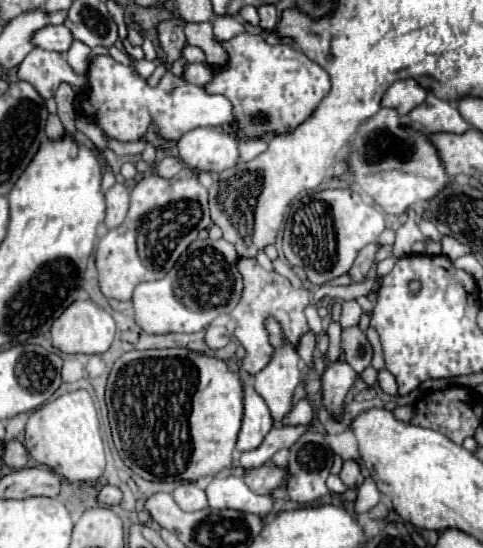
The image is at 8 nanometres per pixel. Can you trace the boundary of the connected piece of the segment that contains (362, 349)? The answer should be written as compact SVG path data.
M354 326L354 328L342 328L342 342L340 348L344 352L346 362L356 370L362 372L364 368L370 366L372 360L372 346L366 338L366 334Z

